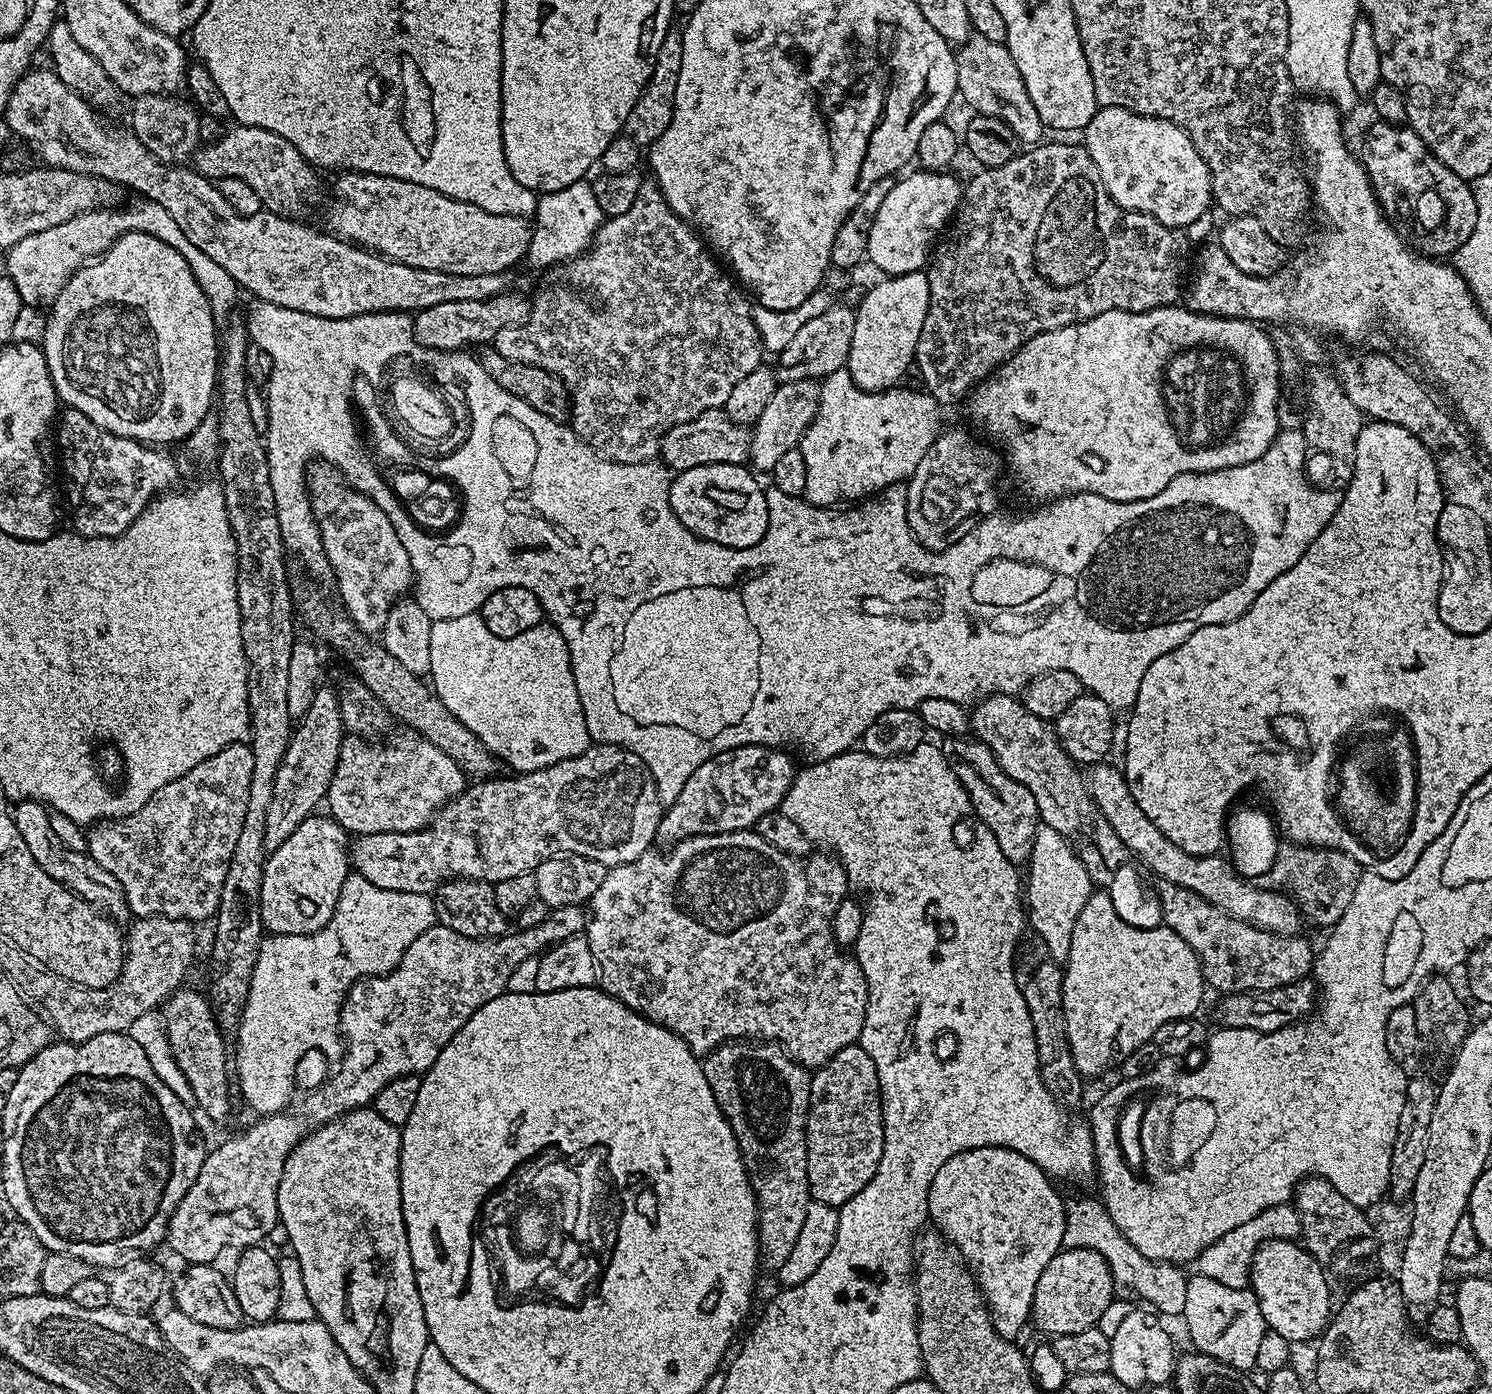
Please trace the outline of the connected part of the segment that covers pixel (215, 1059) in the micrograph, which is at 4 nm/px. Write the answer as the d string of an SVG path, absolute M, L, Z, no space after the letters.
M180 992L180 996L168 1004L168 1032L172 1032L172 1048L176 1048L176 1056L180 1056L179 1068L184 1068L183 1073L192 1080L200 1104L204 1104L204 1109L212 1112L212 1116L224 1116L224 1112L229 1112L229 1088L224 1088L224 1048L220 1048L222 1040L216 1036L216 1024L212 1024L204 1000L192 996L192 992Z

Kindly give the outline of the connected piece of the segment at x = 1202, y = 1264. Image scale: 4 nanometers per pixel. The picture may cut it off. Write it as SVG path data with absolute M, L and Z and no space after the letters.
M1291 1203L1267 1208L1254 1218L1254 1226L1250 1226L1250 1222L1242 1222L1242 1226L1234 1226L1230 1234L1222 1234L1218 1242L1206 1246L1194 1261L1195 1275L1214 1278L1214 1282L1222 1282L1222 1286L1248 1288L1252 1278L1252 1259L1257 1250L1269 1240L1296 1240L1300 1235L1300 1215Z

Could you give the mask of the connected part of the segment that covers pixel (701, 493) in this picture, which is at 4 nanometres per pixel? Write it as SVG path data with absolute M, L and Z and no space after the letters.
M743 464L694 466L685 472L675 473L668 501L682 526L700 539L727 548L749 548L763 538L768 525L765 489L760 488L755 478Z

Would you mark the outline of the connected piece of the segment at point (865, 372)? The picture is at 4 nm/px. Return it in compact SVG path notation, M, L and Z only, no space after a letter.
M921 270L907 272L901 276L880 278L876 285L869 287L864 297L855 305L854 338L850 338L850 354L848 355L847 370L850 378L862 390L867 392L886 392L897 387L900 380L913 367L918 346L918 334L922 334L922 322L926 322L926 310L930 302L930 286L928 273Z

